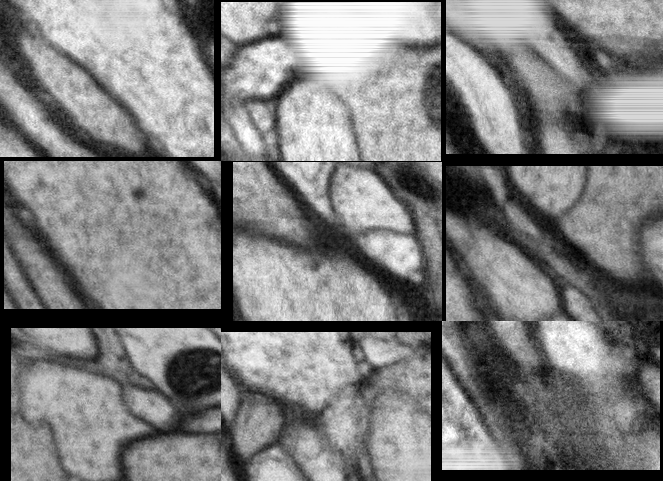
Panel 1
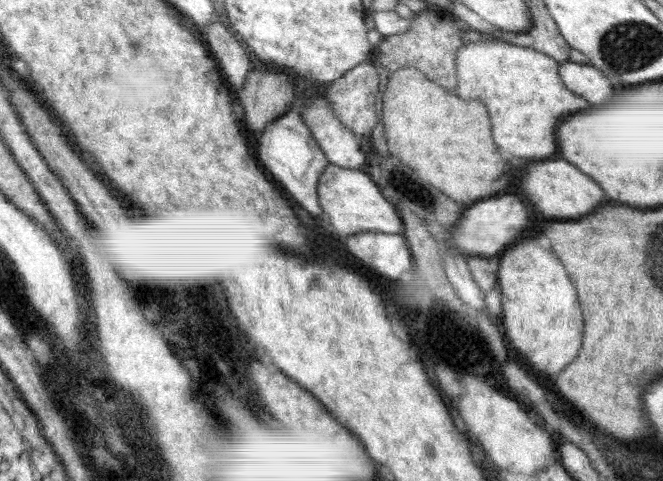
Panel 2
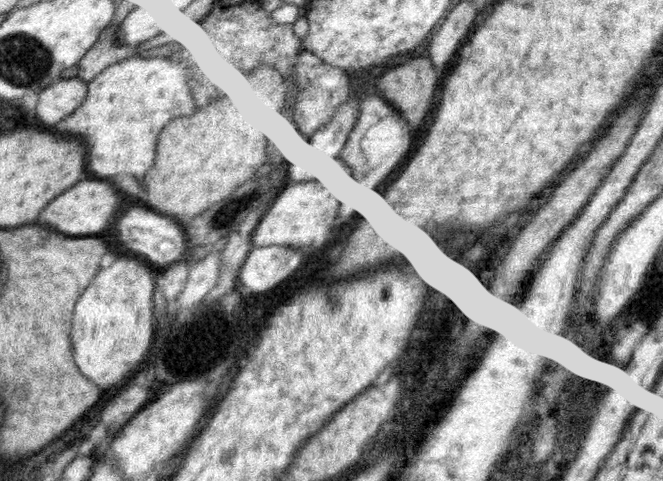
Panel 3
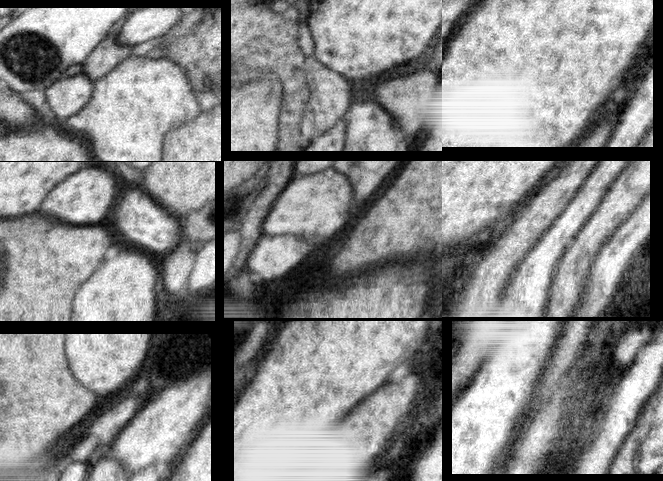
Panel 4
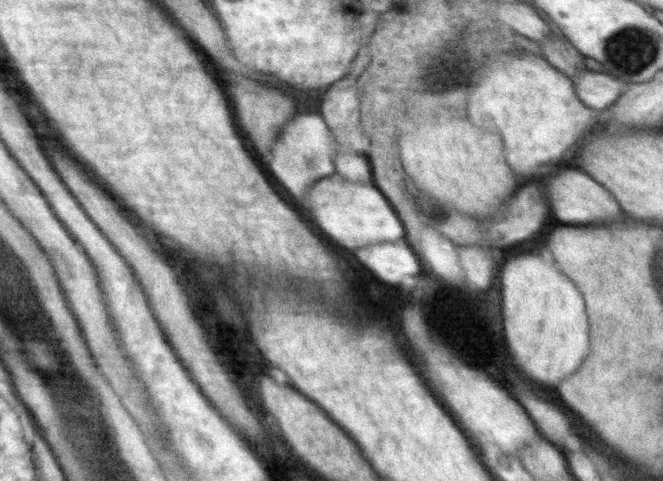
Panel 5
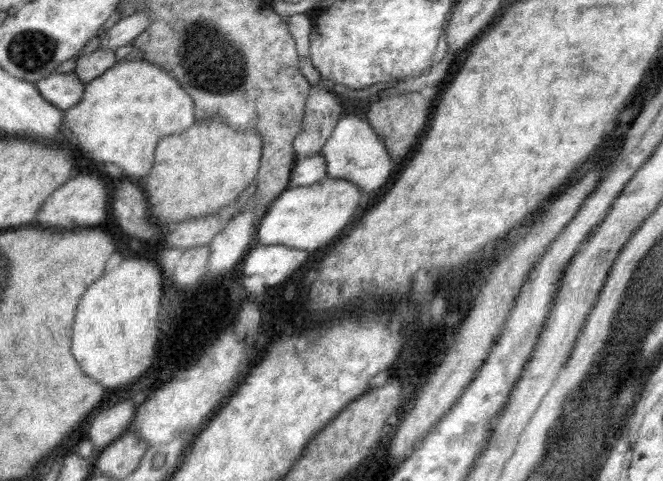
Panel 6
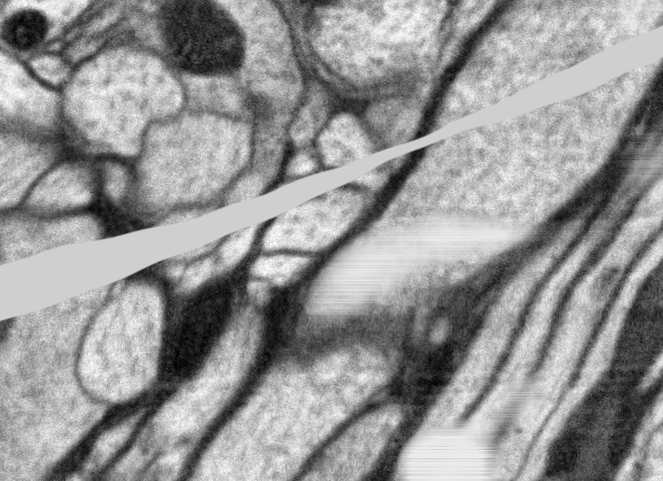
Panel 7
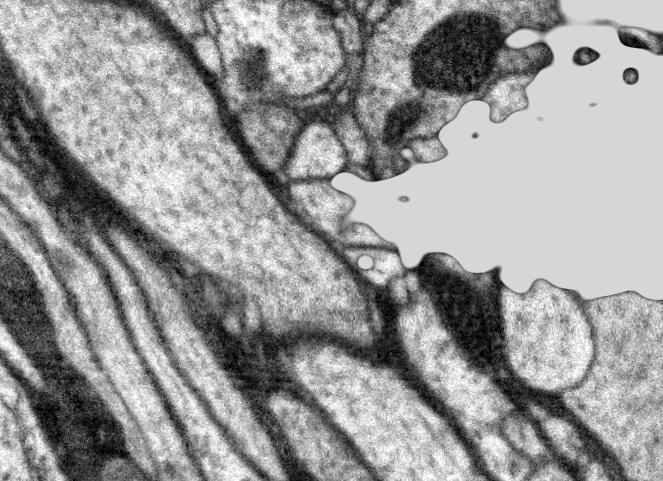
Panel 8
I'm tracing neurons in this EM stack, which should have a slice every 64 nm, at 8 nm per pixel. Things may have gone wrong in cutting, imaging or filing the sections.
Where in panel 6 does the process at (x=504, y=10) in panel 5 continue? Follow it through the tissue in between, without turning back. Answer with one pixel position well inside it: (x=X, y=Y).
(x=127, y=29)

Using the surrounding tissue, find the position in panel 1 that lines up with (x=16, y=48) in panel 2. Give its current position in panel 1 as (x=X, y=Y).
(x=20, y=196)

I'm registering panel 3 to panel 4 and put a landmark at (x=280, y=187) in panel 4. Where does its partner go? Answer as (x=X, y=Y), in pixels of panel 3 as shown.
(x=270, y=199)

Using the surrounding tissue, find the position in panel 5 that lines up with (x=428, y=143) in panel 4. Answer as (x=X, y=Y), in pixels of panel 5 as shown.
(x=243, y=152)

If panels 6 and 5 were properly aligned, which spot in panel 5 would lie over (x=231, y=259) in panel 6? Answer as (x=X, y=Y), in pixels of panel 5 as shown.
(x=431, y=259)

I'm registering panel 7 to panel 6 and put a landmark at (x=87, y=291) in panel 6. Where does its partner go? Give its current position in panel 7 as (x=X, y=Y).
(x=95, y=312)

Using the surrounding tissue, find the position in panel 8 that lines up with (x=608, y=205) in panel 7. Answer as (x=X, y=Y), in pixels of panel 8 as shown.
(x=62, y=185)

